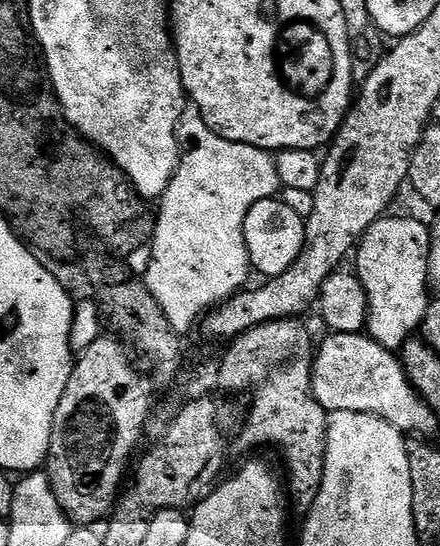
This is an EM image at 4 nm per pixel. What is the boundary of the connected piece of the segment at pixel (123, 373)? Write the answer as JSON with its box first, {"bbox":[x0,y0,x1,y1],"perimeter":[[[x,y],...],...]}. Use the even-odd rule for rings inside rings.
{"bbox":[45,335,157,526],"perimeter":[[[106,335],[95,339],[72,365],[65,393],[54,414],[45,461],[45,474],[51,479],[55,497],[68,517],[79,526],[94,525],[94,520],[101,519],[103,515],[106,517],[116,507],[117,497],[124,487],[123,475],[127,472],[127,463],[143,436],[143,427],[147,424],[153,402],[152,395],[157,391],[154,379],[134,368],[127,354],[128,347],[118,337]]]}

